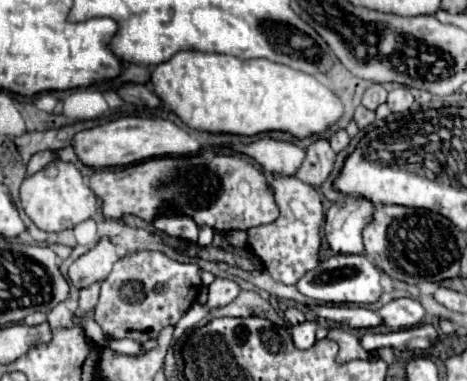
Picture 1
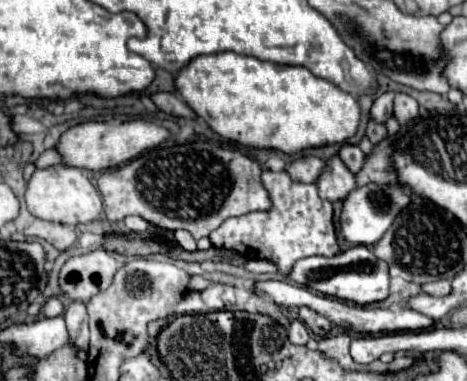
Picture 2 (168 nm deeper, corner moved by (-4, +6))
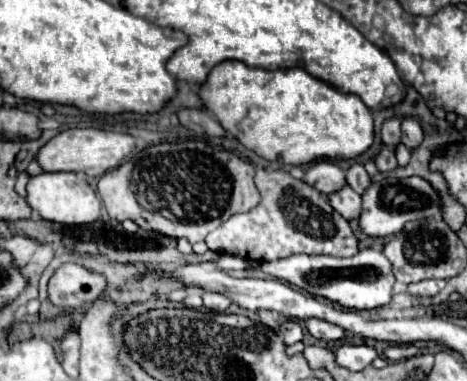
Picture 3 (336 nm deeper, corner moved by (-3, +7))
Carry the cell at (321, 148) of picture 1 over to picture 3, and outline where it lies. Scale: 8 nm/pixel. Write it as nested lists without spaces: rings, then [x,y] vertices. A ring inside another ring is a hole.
[[[343,187],[337,193],[329,195],[329,203],[331,207],[341,213],[347,221],[357,219],[361,215],[361,197],[351,189],[351,187]]]

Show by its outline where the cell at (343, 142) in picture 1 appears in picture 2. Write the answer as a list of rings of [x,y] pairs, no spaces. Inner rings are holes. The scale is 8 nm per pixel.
[[[342,144],[342,148],[340,148],[340,158],[342,158],[342,162],[348,166],[348,170],[352,172],[352,174],[356,174],[358,170],[360,170],[360,166],[362,166],[362,160],[364,160],[364,152],[356,146],[356,144]]]

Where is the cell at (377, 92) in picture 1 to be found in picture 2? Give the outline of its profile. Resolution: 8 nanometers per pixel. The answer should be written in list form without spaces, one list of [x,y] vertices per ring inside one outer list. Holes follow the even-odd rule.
[[[392,90],[374,98],[370,114],[372,114],[372,118],[376,122],[386,122],[386,118],[392,114],[392,100],[394,100],[394,92]]]

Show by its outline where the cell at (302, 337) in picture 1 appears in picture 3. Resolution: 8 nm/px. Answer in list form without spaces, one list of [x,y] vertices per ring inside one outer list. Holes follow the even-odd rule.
[[[285,321],[279,327],[279,335],[285,341],[285,345],[293,345],[297,341],[303,341],[303,329],[297,321]]]

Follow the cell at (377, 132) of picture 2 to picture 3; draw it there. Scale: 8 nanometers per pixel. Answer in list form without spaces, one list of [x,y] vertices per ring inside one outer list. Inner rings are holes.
[[[381,145],[381,151],[375,159],[375,165],[379,169],[379,173],[387,173],[387,171],[393,171],[397,169],[397,159],[395,159],[395,153],[389,151],[385,145]]]

